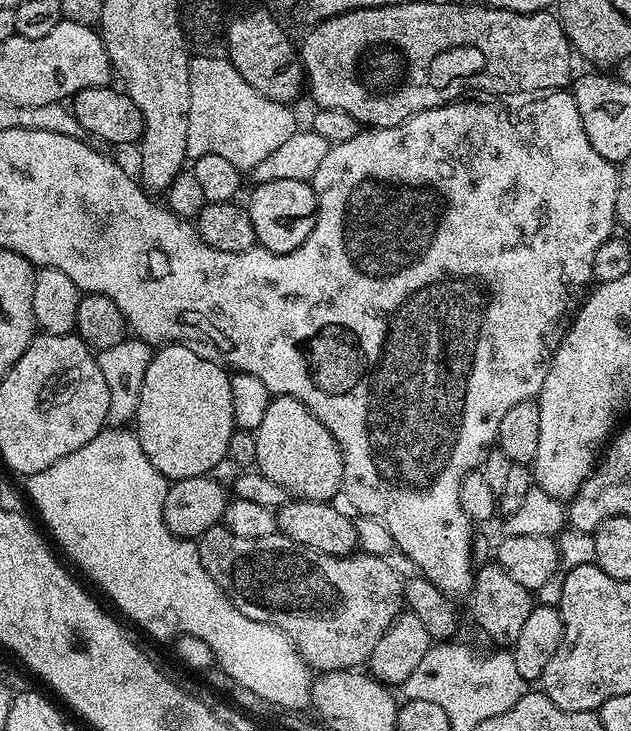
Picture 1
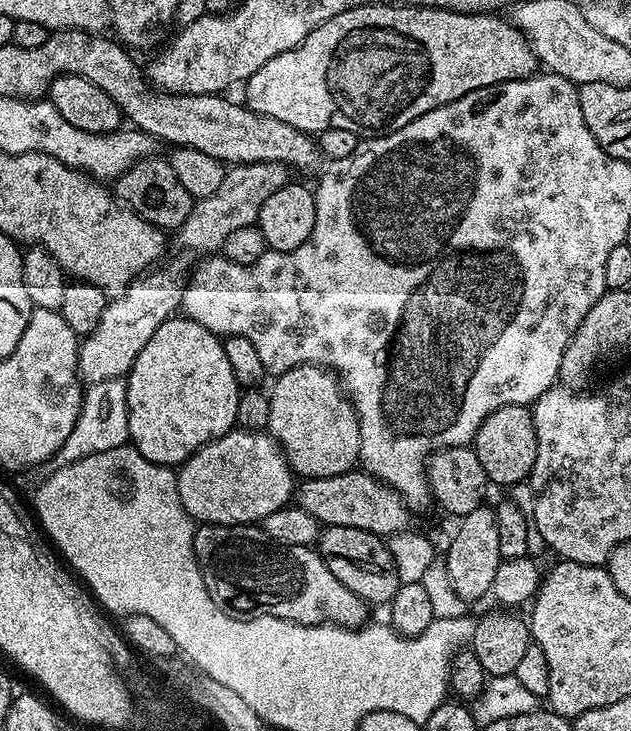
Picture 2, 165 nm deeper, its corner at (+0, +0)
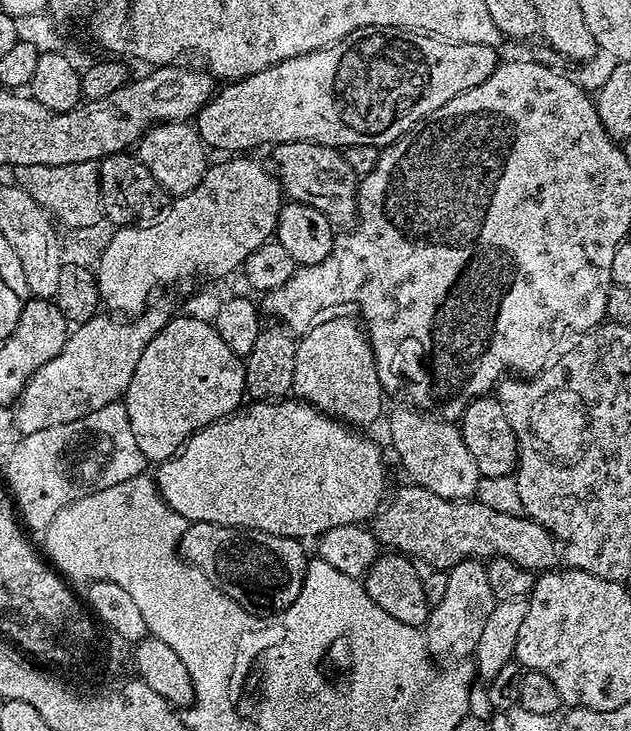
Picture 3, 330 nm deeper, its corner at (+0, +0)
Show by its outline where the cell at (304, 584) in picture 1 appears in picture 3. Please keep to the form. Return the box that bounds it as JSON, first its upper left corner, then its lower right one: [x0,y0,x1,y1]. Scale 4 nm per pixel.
[178,522,309,614]

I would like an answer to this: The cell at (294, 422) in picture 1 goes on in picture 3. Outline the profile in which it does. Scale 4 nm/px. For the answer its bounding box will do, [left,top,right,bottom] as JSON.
[292,316,386,430]

